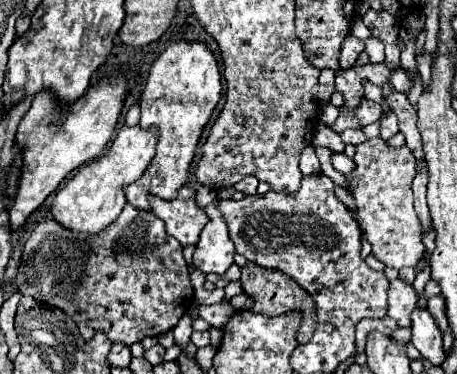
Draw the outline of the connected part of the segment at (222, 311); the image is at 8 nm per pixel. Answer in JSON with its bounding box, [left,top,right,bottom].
[199,304,235,329]

